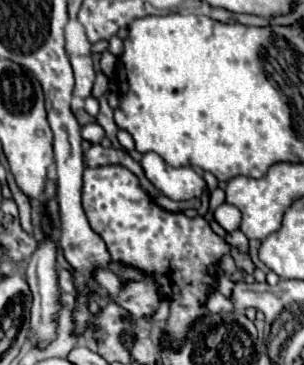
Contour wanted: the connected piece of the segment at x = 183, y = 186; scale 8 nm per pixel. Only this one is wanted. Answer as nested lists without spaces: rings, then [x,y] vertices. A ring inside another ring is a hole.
[[[144,153],[142,167],[152,185],[174,201],[188,201],[200,197],[206,183],[192,167],[170,167],[160,155]]]

